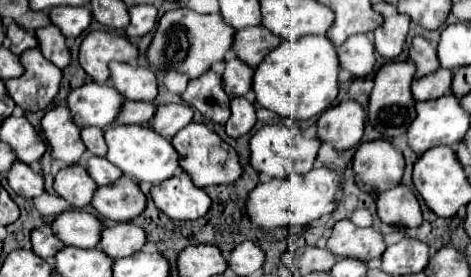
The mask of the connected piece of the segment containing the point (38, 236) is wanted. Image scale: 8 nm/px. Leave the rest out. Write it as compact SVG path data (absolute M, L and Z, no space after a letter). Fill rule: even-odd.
M34 229L32 231L32 251L42 257L42 259L48 259L48 257L54 257L60 249L64 247L64 243L48 229Z

